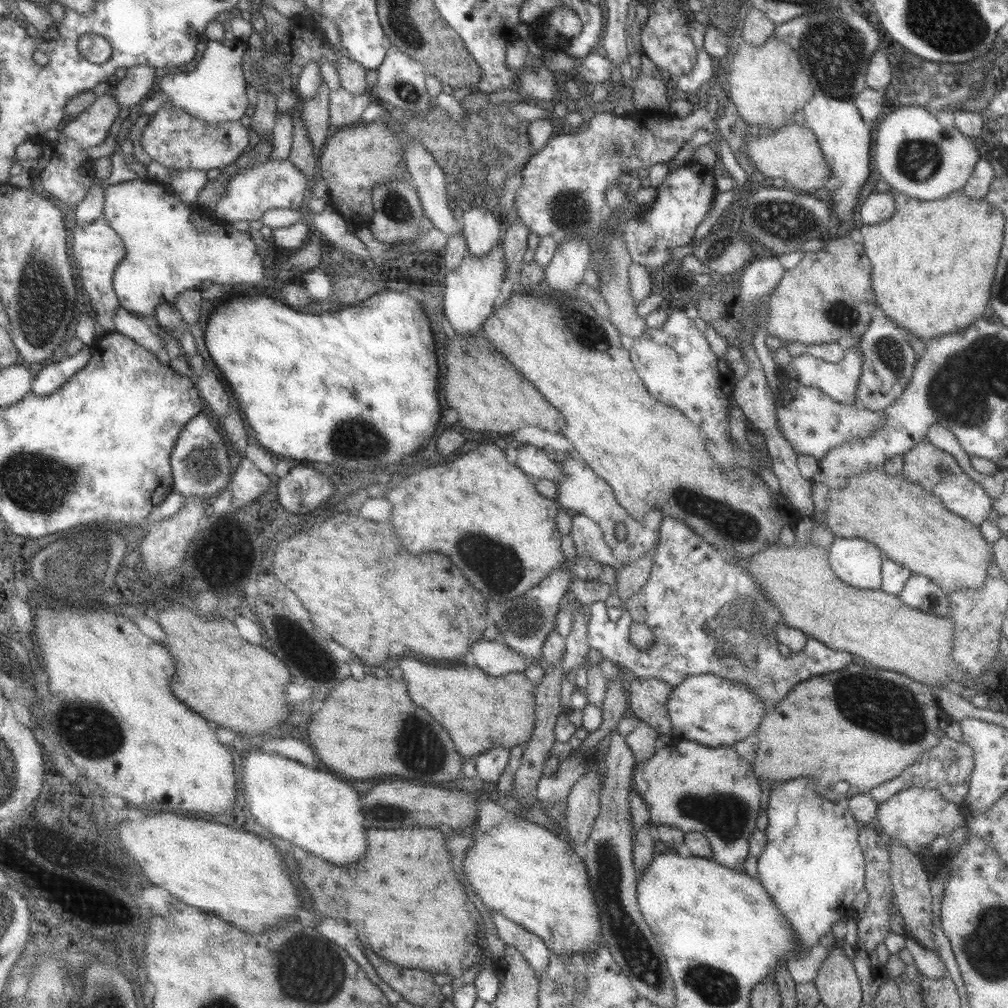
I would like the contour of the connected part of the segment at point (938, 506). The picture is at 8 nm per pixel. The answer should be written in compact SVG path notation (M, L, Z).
M881 468L871 472L866 470L859 474L850 474L845 486L830 490L829 504L823 512L820 522L826 524L835 537L862 538L874 544L895 564L909 568L912 575L923 575L931 583L939 586L949 596L957 589L979 591L987 581L987 565L992 560L992 549L982 537L978 525L963 520L949 512L943 503L916 482L909 482L900 476L887 476Z

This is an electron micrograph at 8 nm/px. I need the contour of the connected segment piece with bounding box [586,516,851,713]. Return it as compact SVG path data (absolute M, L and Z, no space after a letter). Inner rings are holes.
M666 516L661 519L659 525L658 539L656 540L656 545L654 546L653 552L651 553L651 558L653 564L651 564L650 574L647 578L646 584L641 586L641 589L625 603L625 606L621 606L621 614L619 618L611 623L606 614L606 608L603 601L593 602L590 608L590 619L586 624L587 630L587 643L597 650L601 654L602 658L605 660L610 660L613 664L616 664L621 669L624 669L629 677L639 677L639 678L658 678L663 682L666 682L669 686L677 686L682 680L685 680L688 676L697 676L698 674L712 674L713 676L721 676L731 682L740 682L746 688L751 688L750 692L755 694L757 699L761 699L761 703L765 705L767 713L769 713L777 703L783 698L787 697L787 693L798 683L807 680L808 677L814 677L818 674L825 674L834 670L839 670L844 666L847 666L851 662L851 653L845 652L843 650L831 650L827 646L821 644L821 642L809 638L807 646L804 646L801 650L787 655L783 655L779 652L781 645L777 642L775 638L775 627L782 622L782 616L779 610L775 606L771 606L771 602L763 596L761 588L759 585L755 584L755 580L751 576L747 576L747 572L743 570L743 567L729 562L726 562L722 557L722 553L715 550L713 546L707 544L700 536L697 536L682 520L677 520L672 516ZM632 622L641 622L646 624L651 632L653 632L653 637L655 638L655 644L647 647L644 651L636 649L631 642L629 642L629 626Z

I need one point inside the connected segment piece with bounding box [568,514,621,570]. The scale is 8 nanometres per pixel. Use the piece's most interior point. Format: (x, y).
(587, 538)

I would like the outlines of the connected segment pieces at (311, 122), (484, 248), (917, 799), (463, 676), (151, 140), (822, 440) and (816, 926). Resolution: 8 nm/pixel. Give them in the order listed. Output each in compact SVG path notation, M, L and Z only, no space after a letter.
M321 80L321 85L319 85L315 97L302 102L300 107L301 116L299 116L299 119L305 125L305 131L307 131L307 137L310 138L313 150L324 146L326 139L329 137L327 134L330 130L328 116L329 92L331 91L327 88L324 80Z
M480 205L463 211L461 218L461 234L466 242L466 254L473 258L485 256L500 242L504 225L496 211Z
M909 787L893 796L885 802L878 803L877 824L878 830L884 837L899 841L902 846L916 855L923 855L925 846L937 838L947 837L958 826L966 826L966 820L960 811L961 807L949 802L936 790L927 787Z
M413 658L399 660L407 694L413 704L425 708L449 732L455 750L463 758L489 750L491 746L513 748L524 745L531 736L534 722L535 685L523 672L489 676L475 665L459 664L454 668L427 666Z
M165 103L159 113L144 128L141 145L150 159L165 166L167 169L187 170L224 170L235 163L249 146L250 126L243 126L241 122L221 123L209 125L207 121L195 118L183 108Z
M797 386L796 389L785 390L776 399L776 420L782 428L783 438L796 454L809 455L819 460L831 447L872 434L884 422L884 414L865 407L835 403L830 396L815 387Z
M795 778L795 780L789 780L789 782L775 782L775 784L771 784L770 788L769 798L767 800L768 805L765 811L767 824L764 829L767 844L765 844L762 853L756 858L756 867L758 870L756 877L767 891L768 896L772 898L776 908L779 909L782 915L790 922L791 928L793 928L799 937L800 954L803 954L805 950L819 944L820 940L830 932L831 926L833 926L837 920L851 916L851 902L853 902L855 894L864 889L865 863L857 841L858 830L861 824L853 818L849 809L840 807L836 801L823 798L823 796L816 791L816 786L813 784L811 778Z

